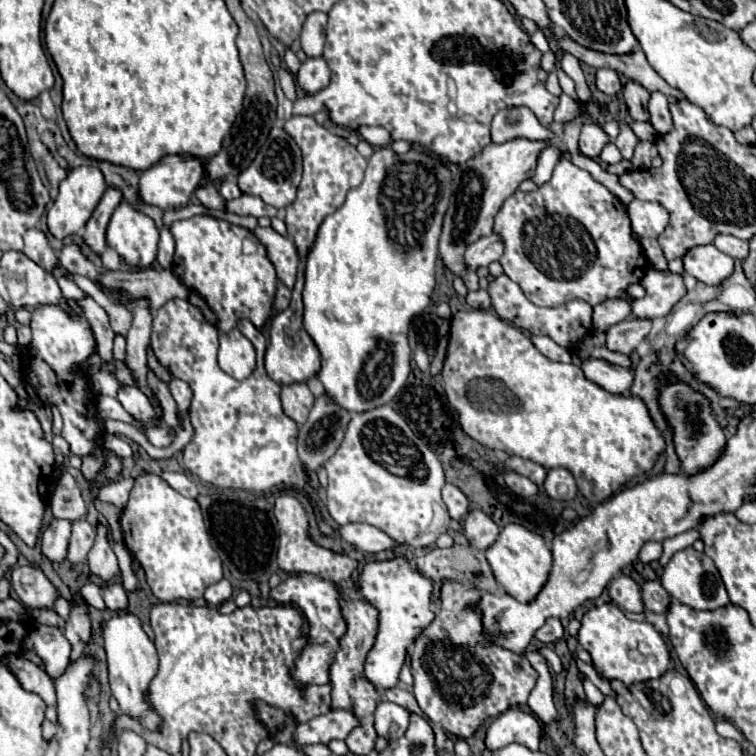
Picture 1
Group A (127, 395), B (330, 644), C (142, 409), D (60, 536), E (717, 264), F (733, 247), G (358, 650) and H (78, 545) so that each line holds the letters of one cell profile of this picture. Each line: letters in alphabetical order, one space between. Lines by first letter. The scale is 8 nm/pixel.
A C
B
D
E
F
G
H

